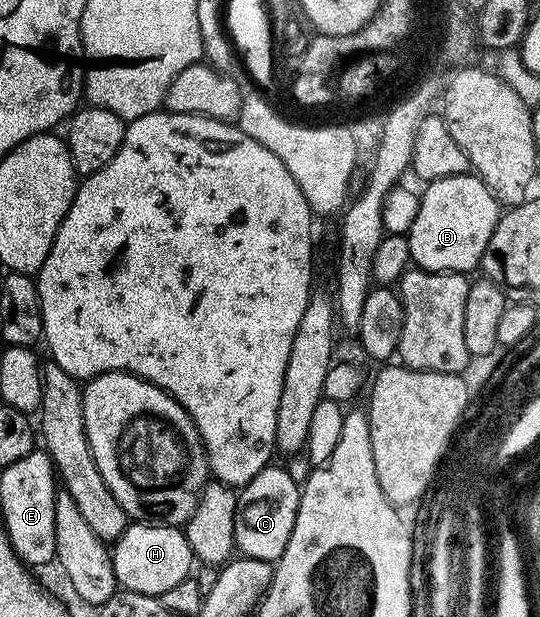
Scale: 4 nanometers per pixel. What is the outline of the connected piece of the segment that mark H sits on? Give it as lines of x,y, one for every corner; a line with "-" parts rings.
161,522
127,523
126,529
113,541
112,555
114,573
123,589
159,598
164,590
172,590
172,586
184,582
196,564
196,557
188,546
185,531
181,527

